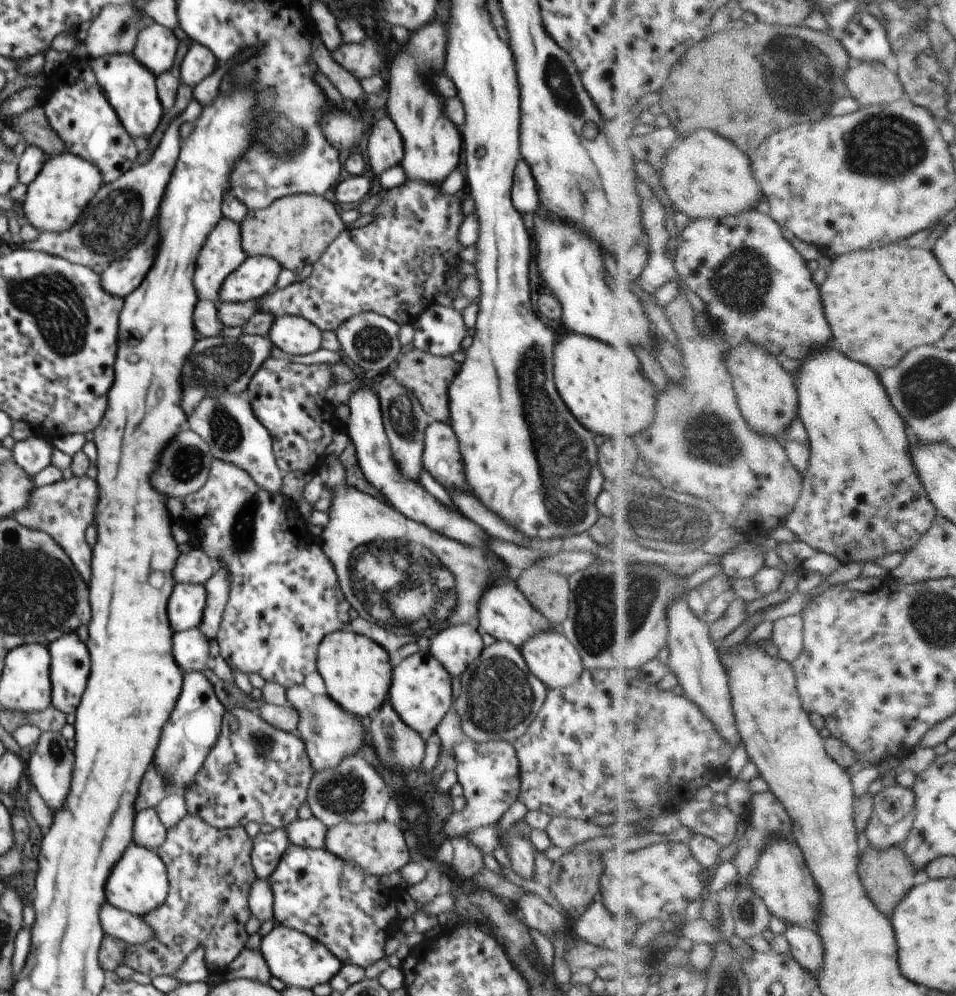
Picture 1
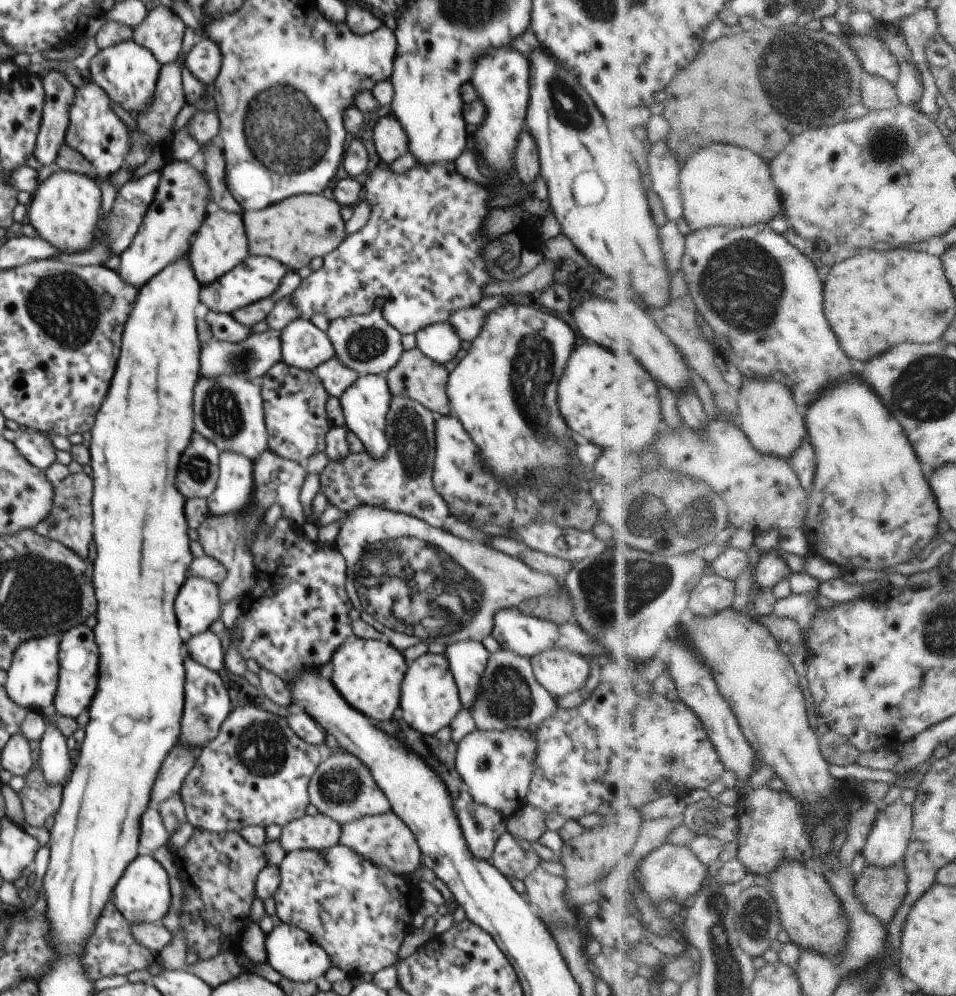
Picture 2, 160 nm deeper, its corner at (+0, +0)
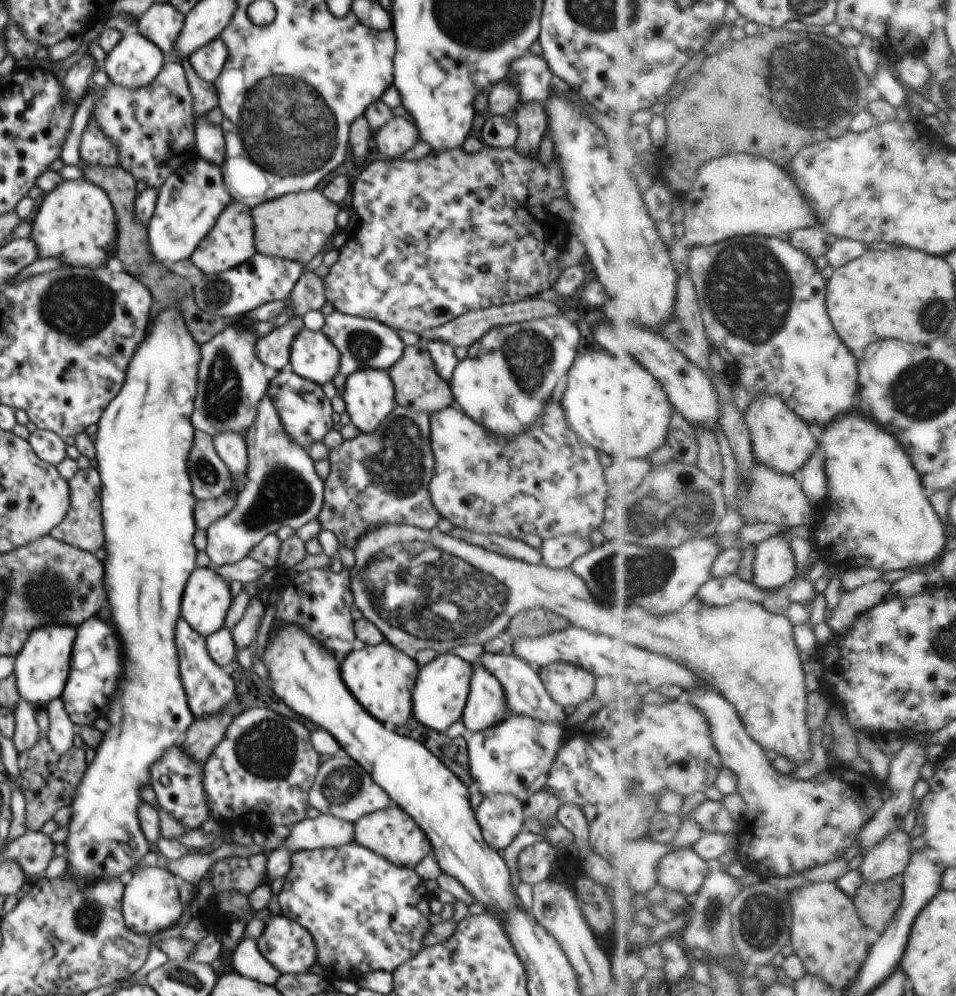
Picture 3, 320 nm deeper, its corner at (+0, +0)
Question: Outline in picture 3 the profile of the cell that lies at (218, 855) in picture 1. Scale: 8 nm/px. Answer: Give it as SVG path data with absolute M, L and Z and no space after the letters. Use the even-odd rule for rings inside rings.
M264 853L220 859L210 870L215 895L225 890L235 890L248 896L257 886L266 884L266 863Z

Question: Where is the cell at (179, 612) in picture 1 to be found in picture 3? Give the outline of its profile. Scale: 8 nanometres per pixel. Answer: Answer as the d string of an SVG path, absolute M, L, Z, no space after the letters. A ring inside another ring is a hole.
M211 566L196 567L183 590L181 616L194 631L207 637L225 626L225 618L233 597L228 584Z

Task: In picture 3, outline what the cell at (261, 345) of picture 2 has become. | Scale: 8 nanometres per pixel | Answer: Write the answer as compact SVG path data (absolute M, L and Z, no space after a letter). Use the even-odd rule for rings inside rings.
M292 316L284 325L274 328L270 334L258 338L256 356L270 372L275 373L289 367L290 346L300 334L304 322L300 316Z

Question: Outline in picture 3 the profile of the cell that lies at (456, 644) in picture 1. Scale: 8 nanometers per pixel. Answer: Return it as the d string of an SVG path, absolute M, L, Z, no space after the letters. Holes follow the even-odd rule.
M480 663L472 666L469 695L462 716L466 735L493 727L509 714L509 704L500 681Z

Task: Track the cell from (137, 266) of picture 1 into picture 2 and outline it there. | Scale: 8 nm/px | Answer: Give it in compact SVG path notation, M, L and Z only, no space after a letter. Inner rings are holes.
M171 159L160 170L162 178L157 188L156 196L148 211L136 236L133 238L130 247L120 255L120 267L116 274L130 286L140 289L148 283L158 272L162 272L168 264L176 263L178 258L188 255L193 237L197 234L200 226L207 216L208 204L210 204L210 188L205 176L198 172L190 162L180 162Z

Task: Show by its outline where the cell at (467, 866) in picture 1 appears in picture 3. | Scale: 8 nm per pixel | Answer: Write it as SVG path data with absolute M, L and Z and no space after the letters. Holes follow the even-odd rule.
M510 793L486 795L475 815L484 840L498 852L503 850L524 829L525 805Z

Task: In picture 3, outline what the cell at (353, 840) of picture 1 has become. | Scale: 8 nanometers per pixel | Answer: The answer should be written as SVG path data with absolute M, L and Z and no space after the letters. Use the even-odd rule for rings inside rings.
M396 803L363 816L354 823L354 826L354 842L382 855L396 866L414 869L425 856L432 854L432 843L429 842L424 831Z

